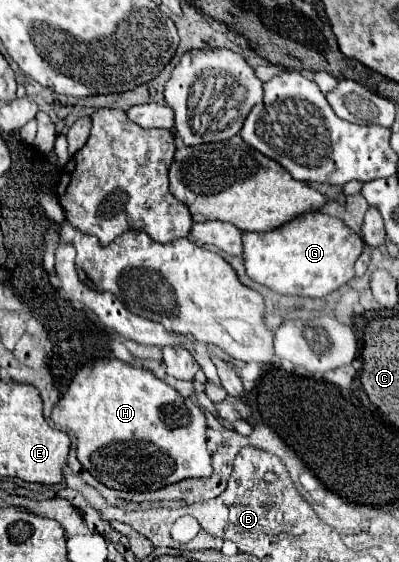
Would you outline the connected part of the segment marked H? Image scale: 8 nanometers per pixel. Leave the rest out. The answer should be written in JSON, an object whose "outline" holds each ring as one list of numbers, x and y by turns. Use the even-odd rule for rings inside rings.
{"outline":[[97,358,85,366,79,368,79,372,75,374,75,378,71,380,67,392,61,396,61,400,53,406,53,412,51,412,51,420,55,424,59,424,63,430,67,432,73,432,75,436,75,442,77,442,77,458,79,462,83,464,85,470,89,470,99,482,103,482,105,486,109,488,115,488,115,490,127,490,127,492,153,492,153,490,159,490,167,484,173,484,173,482,179,482,179,480,185,480,185,478,201,478,201,476,209,476,211,474,211,454,207,450,207,438,205,438,205,428,207,428,207,422,205,422,205,416,203,412,199,410,199,406,195,406,189,398,183,398,175,388,171,388,169,384,165,384,163,380,159,380,153,372,149,370,143,370,143,368,137,368,137,366,131,366,131,364,125,364,117,358]]}

